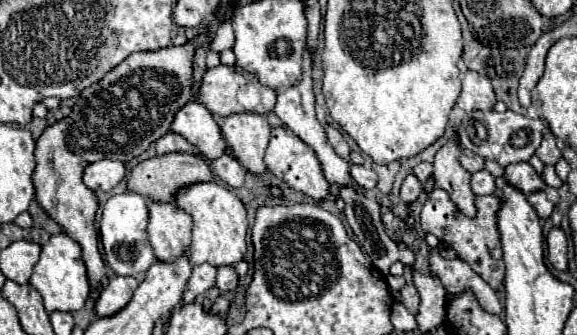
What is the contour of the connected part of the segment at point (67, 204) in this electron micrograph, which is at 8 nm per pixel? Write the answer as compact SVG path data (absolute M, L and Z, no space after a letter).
M198 35L182 47L170 45L158 51L132 53L118 67L106 73L98 83L86 87L72 107L72 113L46 127L36 141L36 169L32 183L36 201L56 221L68 237L82 247L82 261L88 271L92 291L106 279L106 265L98 251L94 215L98 201L92 189L82 183L86 165L100 159L130 161L144 153L152 141L170 131L176 111L192 97L192 55L200 45L208 45L206 35Z

